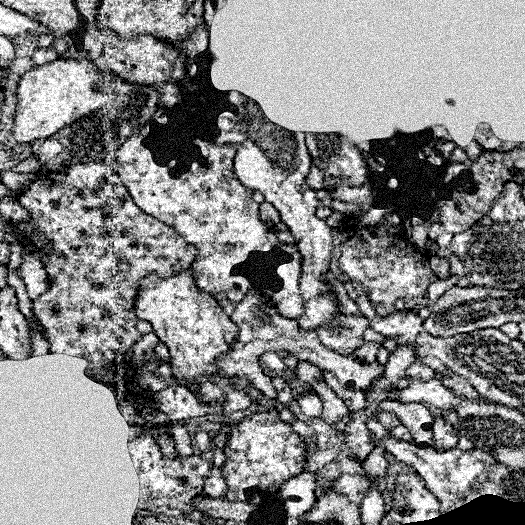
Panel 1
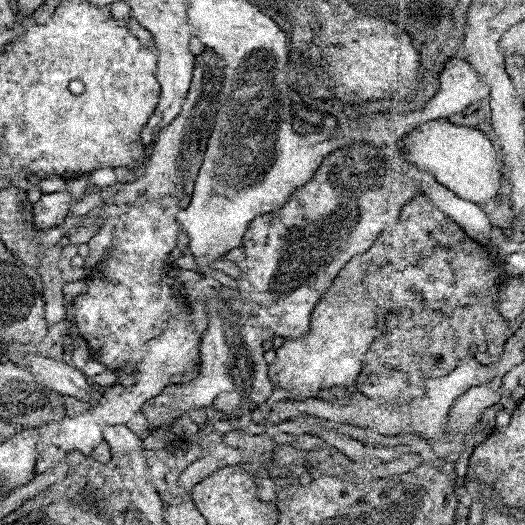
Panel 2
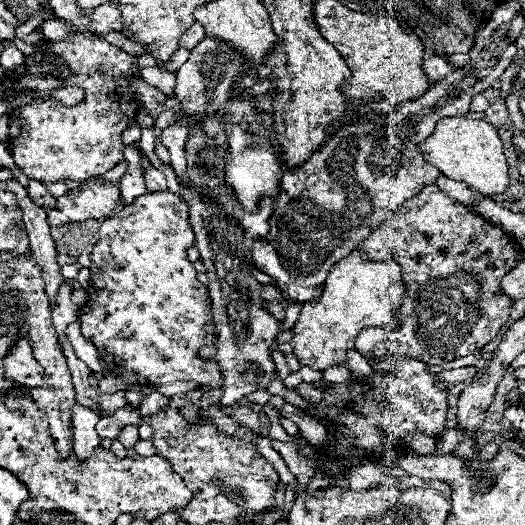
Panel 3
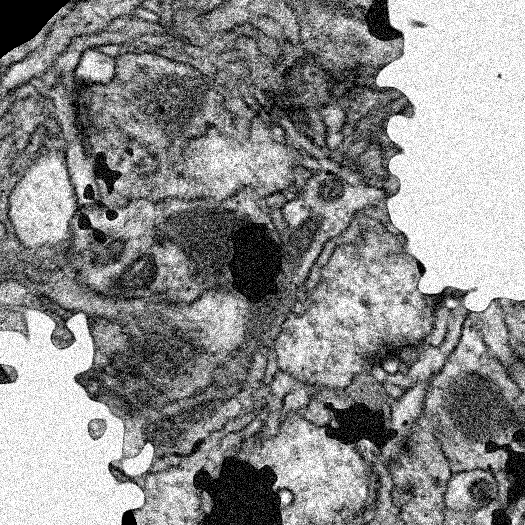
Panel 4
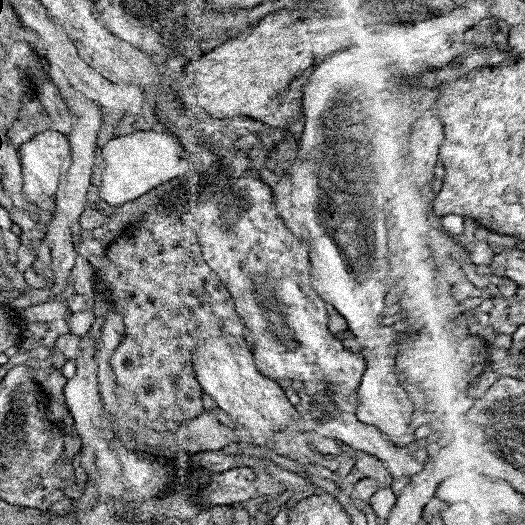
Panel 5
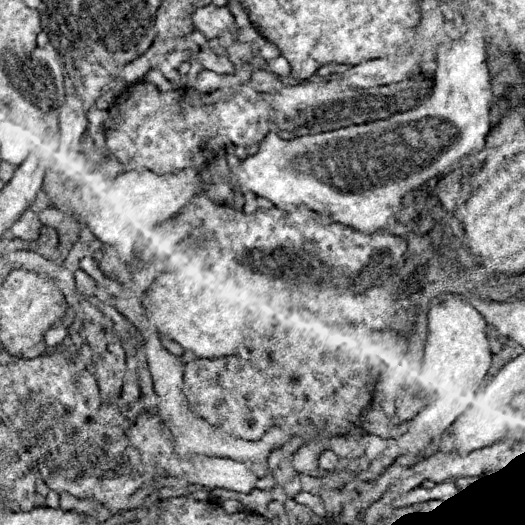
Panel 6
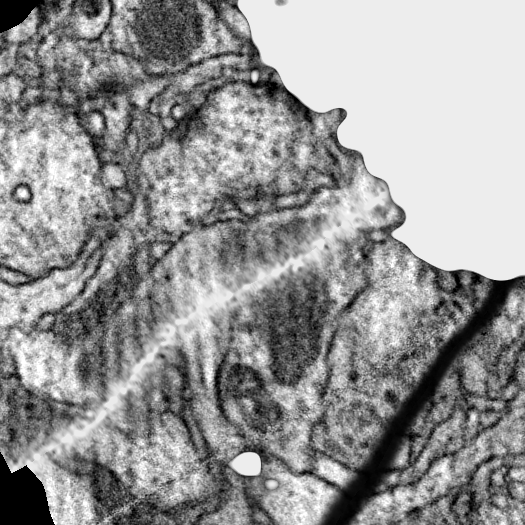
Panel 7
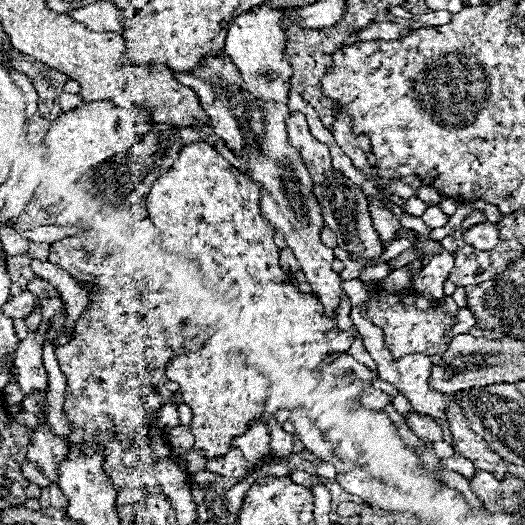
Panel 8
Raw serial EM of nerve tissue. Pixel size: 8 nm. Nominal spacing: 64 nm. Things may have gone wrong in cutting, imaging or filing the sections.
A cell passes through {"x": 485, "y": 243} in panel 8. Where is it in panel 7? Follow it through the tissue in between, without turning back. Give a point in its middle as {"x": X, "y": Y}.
{"x": 116, "y": 110}

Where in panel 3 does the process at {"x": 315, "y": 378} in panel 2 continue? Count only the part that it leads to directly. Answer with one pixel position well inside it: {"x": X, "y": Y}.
{"x": 357, "y": 295}

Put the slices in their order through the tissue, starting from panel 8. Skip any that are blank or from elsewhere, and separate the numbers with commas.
8, 1, 5, 6, 2, 7, 4, 3

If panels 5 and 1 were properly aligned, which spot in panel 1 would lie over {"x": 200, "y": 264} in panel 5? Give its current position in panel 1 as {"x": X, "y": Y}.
{"x": 126, "y": 204}

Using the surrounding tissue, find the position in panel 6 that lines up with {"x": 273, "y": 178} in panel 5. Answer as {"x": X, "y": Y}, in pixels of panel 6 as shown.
{"x": 391, "y": 222}

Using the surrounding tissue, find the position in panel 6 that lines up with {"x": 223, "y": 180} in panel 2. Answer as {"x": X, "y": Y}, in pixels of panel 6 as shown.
{"x": 324, "y": 158}

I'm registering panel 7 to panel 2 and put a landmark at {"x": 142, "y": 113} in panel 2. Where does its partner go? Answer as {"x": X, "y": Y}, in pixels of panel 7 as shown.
{"x": 79, "y": 239}

